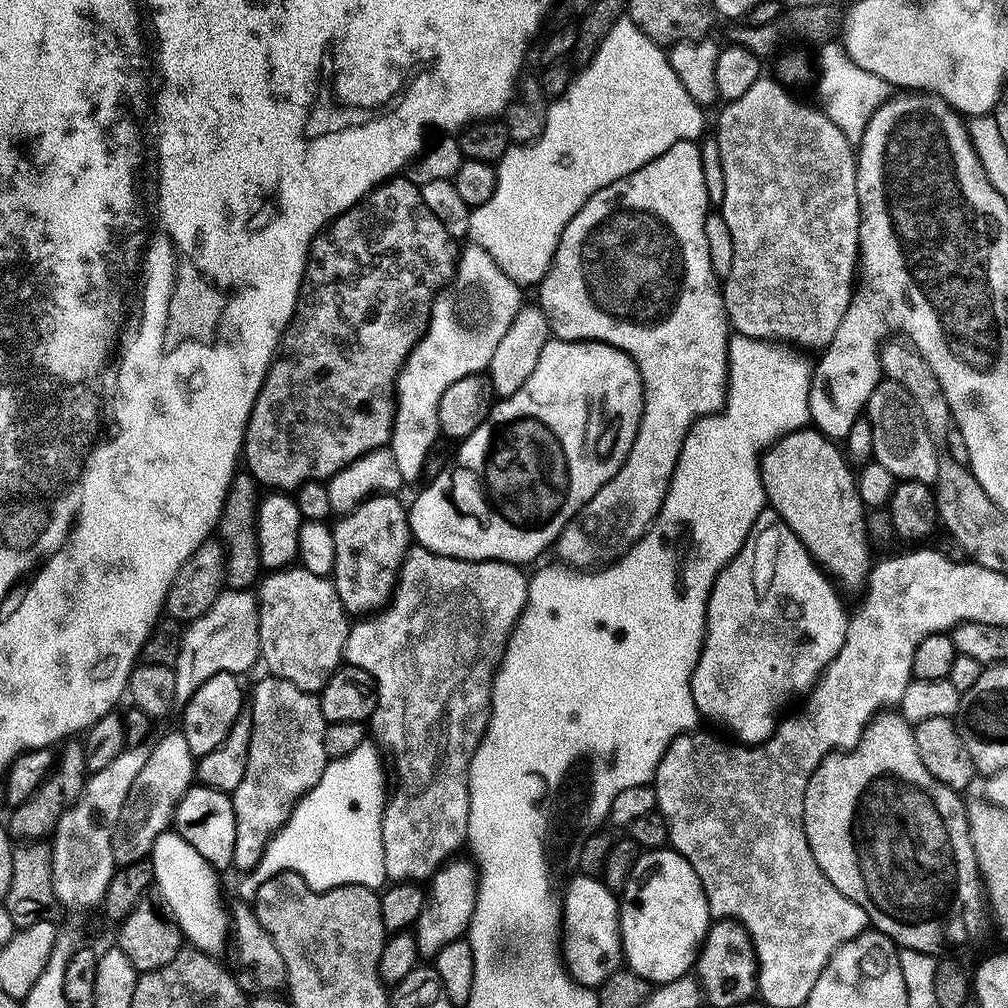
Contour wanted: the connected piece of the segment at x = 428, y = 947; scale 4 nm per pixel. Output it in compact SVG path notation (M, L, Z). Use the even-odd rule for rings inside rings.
M460 859L449 860L427 881L422 914L418 914L414 925L414 935L421 957L434 958L438 950L442 950L442 946L461 939L472 924L478 873L471 859Z

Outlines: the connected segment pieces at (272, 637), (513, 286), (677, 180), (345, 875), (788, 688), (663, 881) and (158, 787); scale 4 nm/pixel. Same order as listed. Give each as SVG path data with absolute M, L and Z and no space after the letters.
M303 566L277 568L269 571L259 581L258 603L260 605L258 610L260 660L268 667L265 669L271 675L282 678L286 682L294 682L298 690L319 694L328 679L336 673L336 669L341 667L350 627L349 613L345 612L331 579L310 574L310 570L306 570Z
M473 243L467 247L456 261L455 275L435 293L428 329L417 339L396 377L390 451L404 482L418 479L428 460L428 451L438 437L438 402L446 394L446 386L487 369L498 342L506 338L510 322L522 307L521 285L514 283L486 250Z
M690 140L674 142L674 146L666 150L666 154L658 154L658 158L634 170L634 174L626 178L618 178L618 182L610 182L610 186L598 190L598 194L594 194L585 202L582 210L578 210L578 214L574 214L574 218L570 218L570 222L562 230L552 265L549 266L548 273L538 285L538 291L540 291L538 307L543 310L544 317L548 319L548 327L555 339L599 340L601 344L614 346L626 352L628 357L635 362L636 369L640 372L644 383L644 409L638 426L638 434L630 446L630 454L626 454L618 474L614 474L614 478L610 478L610 482L606 482L602 490L598 490L598 494L594 494L594 498L590 498L590 502L582 506L580 513L565 526L562 534L556 539L554 552L561 556L559 559L565 565L573 569L588 570L593 566L607 565L623 556L633 544L643 538L648 527L652 525L652 519L659 514L662 502L666 498L680 452L684 449L686 434L694 426L694 422L698 422L712 412L719 412L724 407L724 398L728 390L728 341L730 339L728 324L730 324L730 318L724 309L722 284L711 266L710 251L706 242L703 224L706 222L709 211L706 183L703 181L700 144Z
M375 743L360 744L357 748L349 750L345 756L329 759L328 765L324 767L322 778L318 778L318 782L311 790L305 794L301 800L296 803L296 809L288 816L288 821L283 824L280 831L268 841L268 845L264 848L264 853L260 856L260 860L256 863L254 869L257 877L263 878L273 876L279 872L297 872L298 875L310 885L311 888L323 890L325 888L337 888L343 884L357 884L358 886L366 886L367 888L383 889L386 884L384 874L384 859L382 858L382 814L384 813L384 801L386 799L386 764L380 761L382 752Z
M765 510L758 514L746 542L740 548L740 553L734 557L725 568L718 573L715 582L712 584L712 593L708 595L708 620L704 624L704 642L700 645L700 657L696 663L696 668L692 672L692 697L696 703L697 713L708 720L713 720L716 724L721 724L728 732L733 732L735 739L741 744L763 744L765 740L772 737L776 731L778 717L781 715L780 707L791 698L795 692L807 693L815 688L816 681L838 654L842 650L846 630L848 629L849 613L844 613L844 604L841 593L835 584L832 583L827 572L812 559L811 554L802 546L802 542L786 526L782 517L774 511Z
M670 846L645 851L635 862L636 873L619 897L620 941L627 967L657 986L689 975L695 965L710 927L708 899L694 866Z
M183 731L168 732L160 741L152 744L150 758L146 758L146 766L142 766L138 778L134 778L134 786L130 786L130 794L126 794L126 802L114 830L112 845L117 865L145 859L155 839L173 827L176 807L189 788L193 787L195 770L196 760Z

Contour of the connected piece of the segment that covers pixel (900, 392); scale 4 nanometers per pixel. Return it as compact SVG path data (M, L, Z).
M887 378L881 379L880 385L870 394L866 415L874 430L872 454L875 463L890 470L897 481L917 480L931 485L938 474L938 445L930 438L922 414L902 385Z

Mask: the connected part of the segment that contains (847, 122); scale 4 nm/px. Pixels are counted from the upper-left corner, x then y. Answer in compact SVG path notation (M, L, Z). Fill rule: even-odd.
M829 42L819 49L820 52L820 100L822 111L828 115L830 122L846 134L852 145L859 145L862 134L874 114L884 105L890 95L890 86L878 74L870 74L870 70L862 70L849 58L843 47Z

